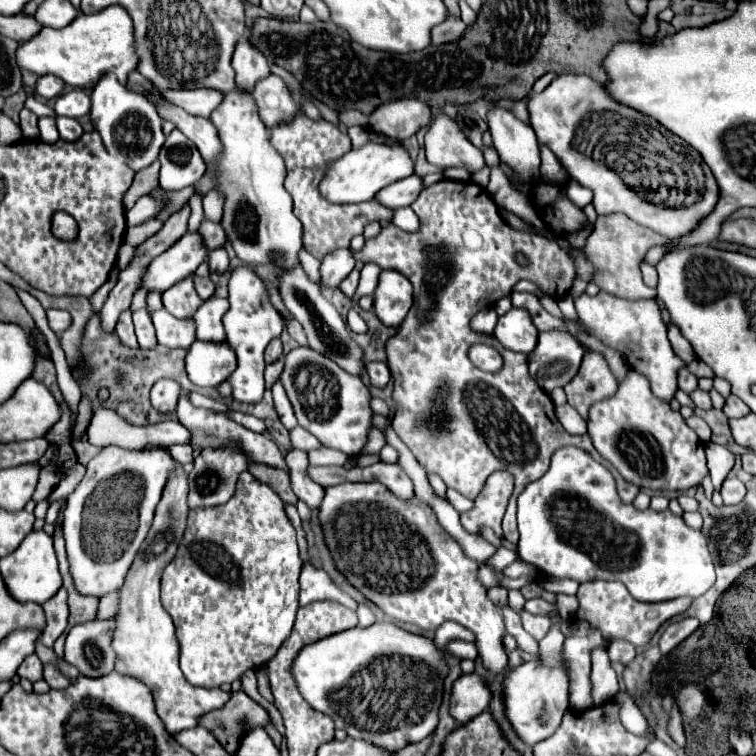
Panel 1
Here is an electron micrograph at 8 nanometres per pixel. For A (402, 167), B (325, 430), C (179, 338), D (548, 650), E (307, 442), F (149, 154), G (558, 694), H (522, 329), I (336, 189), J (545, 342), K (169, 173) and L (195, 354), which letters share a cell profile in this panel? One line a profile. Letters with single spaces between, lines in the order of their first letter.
A I
B
C
D G
E
F
H
J
K
L

